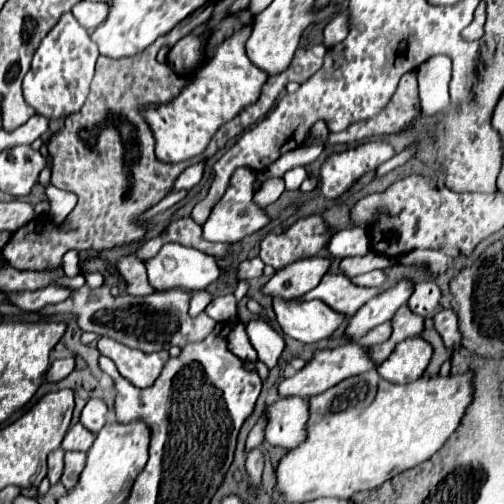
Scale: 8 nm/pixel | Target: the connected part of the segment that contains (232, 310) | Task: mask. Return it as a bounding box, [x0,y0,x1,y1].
[205,295,237,323]

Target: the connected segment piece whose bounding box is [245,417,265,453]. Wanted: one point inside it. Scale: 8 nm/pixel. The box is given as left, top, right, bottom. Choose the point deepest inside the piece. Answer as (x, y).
(256, 436)

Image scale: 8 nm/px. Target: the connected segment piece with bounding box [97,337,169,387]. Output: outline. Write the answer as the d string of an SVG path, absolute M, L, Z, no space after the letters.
M101 337L97 347L101 355L107 355L115 361L119 373L127 377L135 387L151 387L151 383L155 383L155 379L161 375L163 365L169 359L169 351L155 351L147 355L139 349L131 349L107 337Z

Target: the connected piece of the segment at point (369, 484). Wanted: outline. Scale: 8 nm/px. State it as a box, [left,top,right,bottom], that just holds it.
[275,371,473,503]

